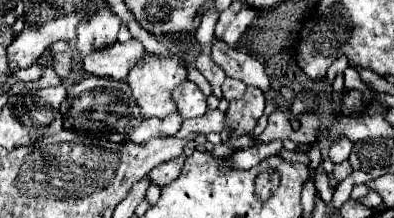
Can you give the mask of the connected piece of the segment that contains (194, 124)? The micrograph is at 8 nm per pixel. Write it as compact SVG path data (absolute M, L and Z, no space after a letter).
M219 109L207 110L204 115L186 119L184 127L188 131L188 139L194 139L196 135L207 135L209 133L220 133L223 130L223 119L225 114Z

